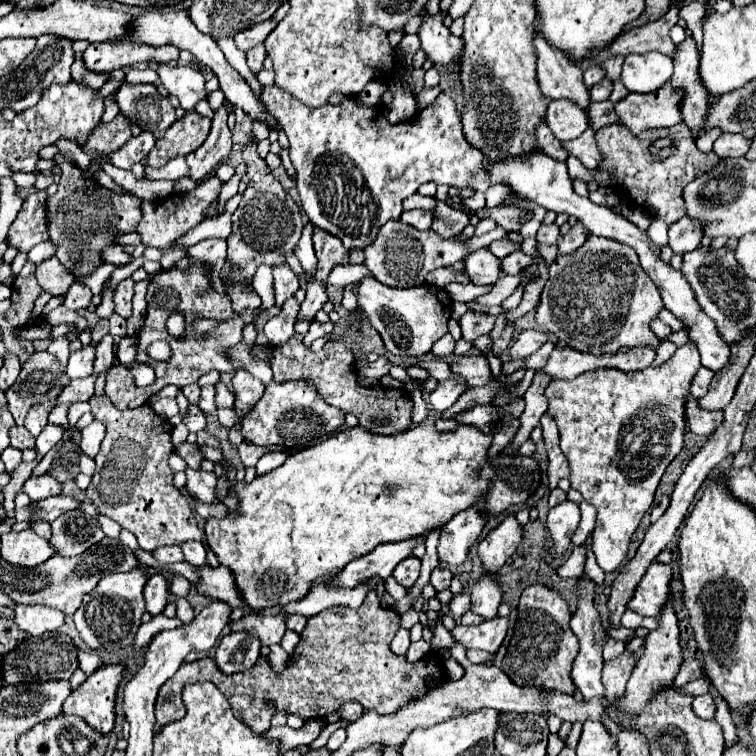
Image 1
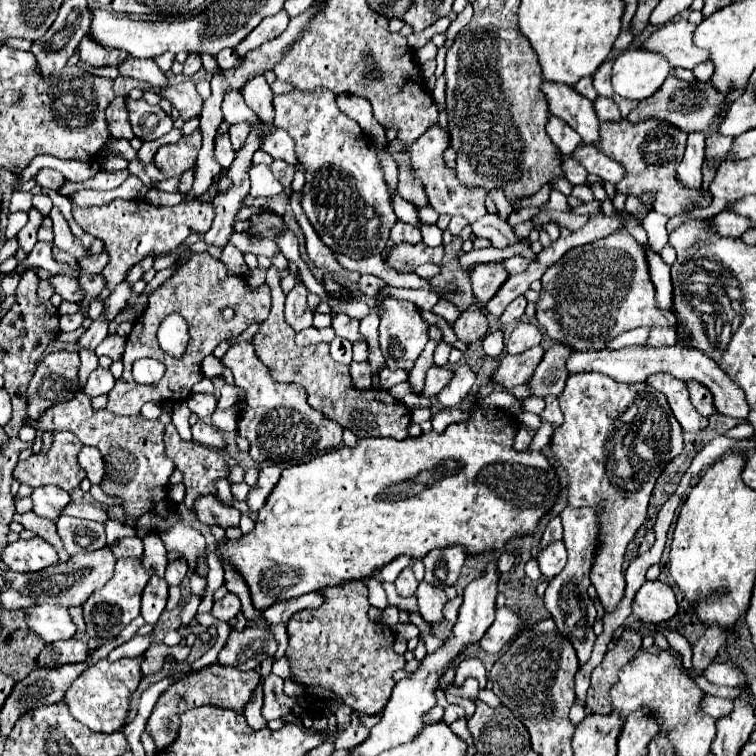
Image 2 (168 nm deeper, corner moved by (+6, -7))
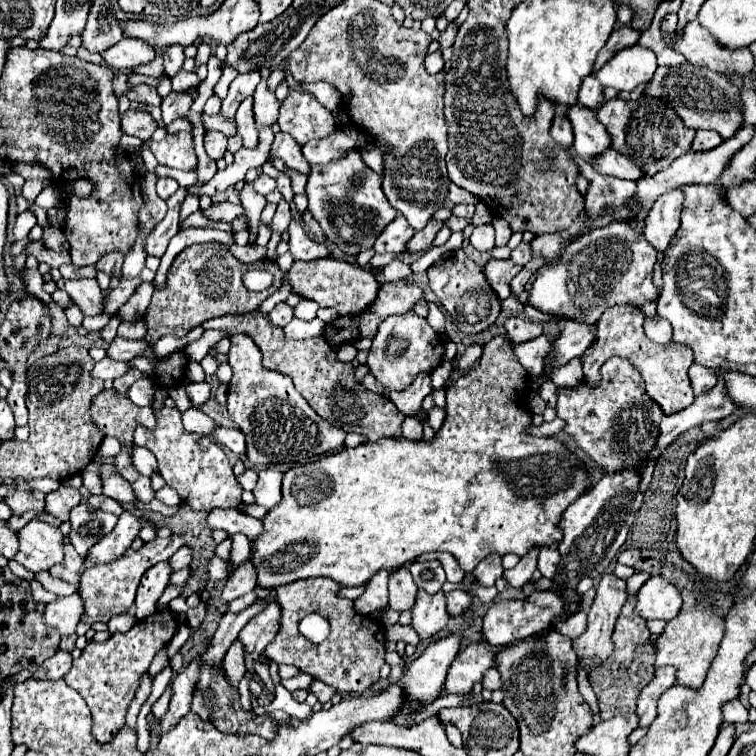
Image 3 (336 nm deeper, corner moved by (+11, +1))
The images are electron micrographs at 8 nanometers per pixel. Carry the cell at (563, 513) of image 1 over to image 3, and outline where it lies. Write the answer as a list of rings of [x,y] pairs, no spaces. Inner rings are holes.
[[[541,547],[537,559],[537,569],[541,571],[541,575],[551,579],[557,571],[557,563],[559,563],[559,551],[555,547]]]

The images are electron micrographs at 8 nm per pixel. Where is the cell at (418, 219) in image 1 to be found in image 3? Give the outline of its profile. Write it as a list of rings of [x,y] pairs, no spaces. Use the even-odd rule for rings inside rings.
[[[399,215],[393,223],[385,227],[385,231],[377,237],[373,249],[375,253],[403,253],[407,241],[413,237],[413,229]]]

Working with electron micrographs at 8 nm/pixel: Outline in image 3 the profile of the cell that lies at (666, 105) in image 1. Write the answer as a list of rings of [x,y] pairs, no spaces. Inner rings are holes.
[[[683,63],[679,67],[657,67],[653,81],[645,89],[647,97],[663,99],[691,129],[713,129],[723,139],[731,139],[741,127],[741,97],[739,87],[731,85],[725,75],[713,73],[705,67]]]

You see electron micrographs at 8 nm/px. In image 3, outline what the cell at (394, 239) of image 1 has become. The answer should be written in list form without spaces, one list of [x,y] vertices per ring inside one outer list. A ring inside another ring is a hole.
[[[429,221],[425,229],[421,229],[419,233],[413,235],[413,239],[407,243],[407,253],[411,255],[421,255],[425,253],[427,249],[433,247],[433,239],[437,235],[437,231],[443,227],[443,223],[437,223],[437,221]]]

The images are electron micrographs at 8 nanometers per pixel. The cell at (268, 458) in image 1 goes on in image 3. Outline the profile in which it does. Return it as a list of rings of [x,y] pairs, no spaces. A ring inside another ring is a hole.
[[[275,469],[259,471],[259,481],[253,495],[257,505],[263,505],[265,509],[275,507],[281,501],[281,473]]]

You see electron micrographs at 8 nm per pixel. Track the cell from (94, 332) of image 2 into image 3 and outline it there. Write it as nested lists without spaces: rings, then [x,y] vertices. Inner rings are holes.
[[[139,277],[135,279],[121,279],[119,285],[115,289],[111,289],[111,293],[107,297],[103,297],[103,315],[115,315],[117,309],[127,303],[127,299],[135,293],[137,285],[139,285]]]

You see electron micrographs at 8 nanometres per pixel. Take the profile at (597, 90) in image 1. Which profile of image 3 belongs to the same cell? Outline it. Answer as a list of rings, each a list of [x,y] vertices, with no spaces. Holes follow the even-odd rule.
[[[619,27],[617,31],[613,31],[611,37],[609,37],[609,41],[605,43],[605,47],[597,55],[597,61],[593,65],[593,73],[597,73],[617,51],[621,51],[621,49],[625,49],[629,45],[635,45],[637,39],[639,39],[639,35],[641,35],[641,31],[635,31],[631,27]]]

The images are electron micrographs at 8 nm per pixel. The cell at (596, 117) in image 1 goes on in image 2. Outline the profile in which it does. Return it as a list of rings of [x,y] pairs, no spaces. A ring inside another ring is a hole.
[[[598,97],[594,101],[594,109],[596,109],[600,121],[618,121],[620,119],[620,111],[610,97]]]

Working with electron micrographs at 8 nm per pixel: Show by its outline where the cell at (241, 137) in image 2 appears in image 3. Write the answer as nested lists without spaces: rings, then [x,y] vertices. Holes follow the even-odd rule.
[[[259,71],[249,73],[249,75],[237,75],[237,77],[233,79],[231,87],[229,87],[227,97],[223,99],[221,115],[223,115],[225,119],[233,119],[235,113],[237,113],[237,109],[239,109],[239,105],[241,105],[241,101],[253,95],[253,91],[255,91],[255,87],[259,85],[259,81],[261,81]]]

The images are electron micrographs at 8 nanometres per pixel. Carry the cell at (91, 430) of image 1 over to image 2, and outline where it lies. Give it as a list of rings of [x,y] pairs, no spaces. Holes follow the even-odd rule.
[[[84,445],[82,451],[80,451],[80,455],[78,455],[78,461],[80,461],[82,469],[86,471],[90,483],[92,485],[100,485],[102,479],[106,477],[106,463],[104,463],[100,451],[94,449],[94,447]]]

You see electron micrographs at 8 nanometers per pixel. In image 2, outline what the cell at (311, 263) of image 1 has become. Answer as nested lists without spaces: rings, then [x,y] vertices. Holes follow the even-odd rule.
[[[296,283],[294,289],[286,295],[286,323],[294,331],[302,331],[312,325],[312,311],[306,303],[306,287]]]

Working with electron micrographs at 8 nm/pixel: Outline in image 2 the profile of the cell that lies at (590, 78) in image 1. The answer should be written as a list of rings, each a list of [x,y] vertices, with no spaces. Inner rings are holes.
[[[582,77],[578,83],[576,83],[576,87],[574,87],[580,95],[584,95],[586,99],[590,99],[590,101],[594,101],[596,97],[598,97],[598,93],[594,91],[594,87],[592,87],[592,79],[590,77]]]

